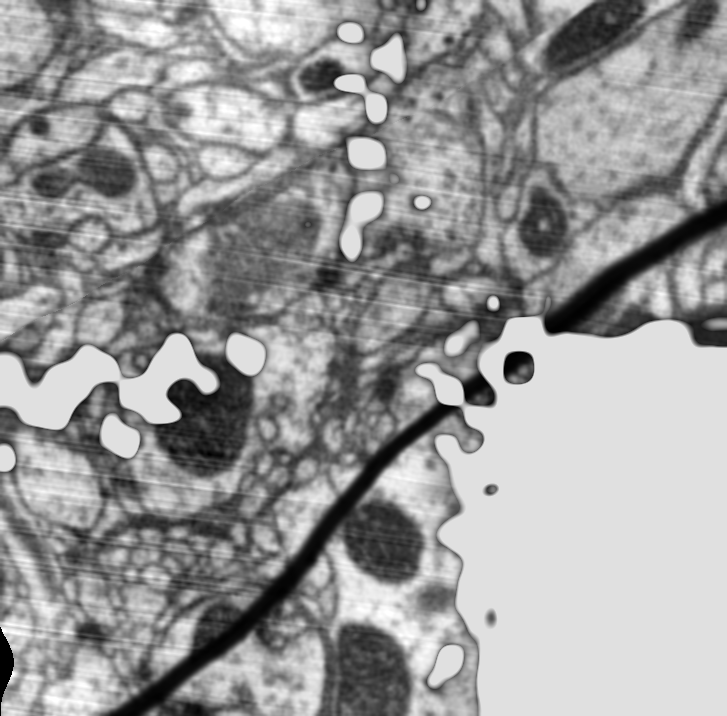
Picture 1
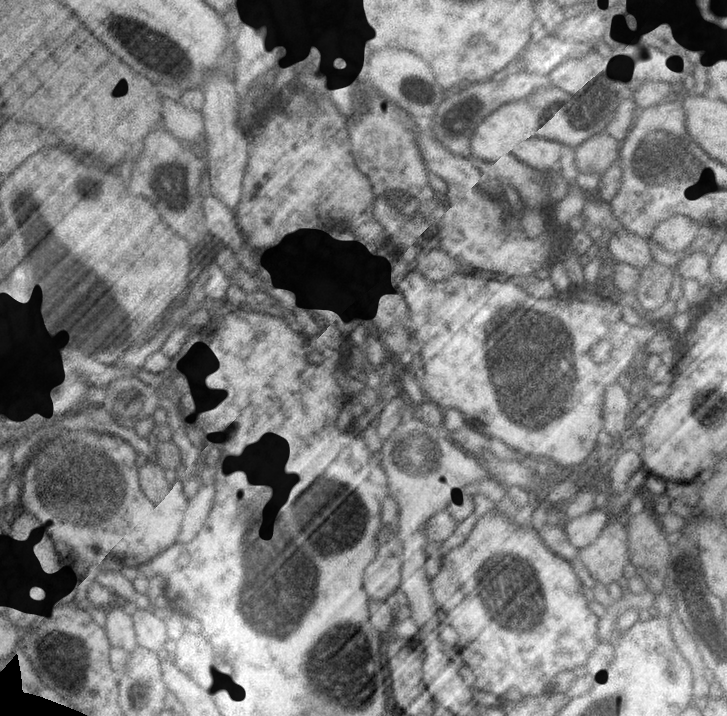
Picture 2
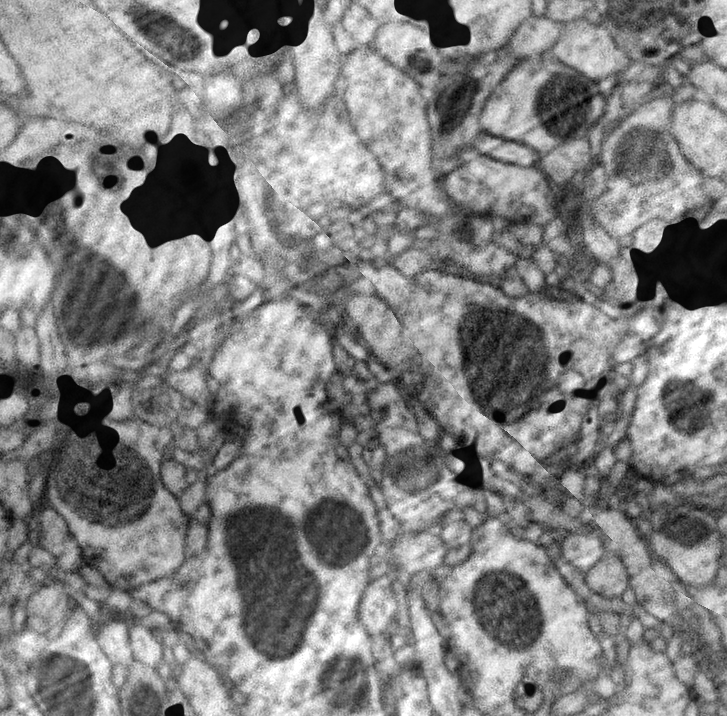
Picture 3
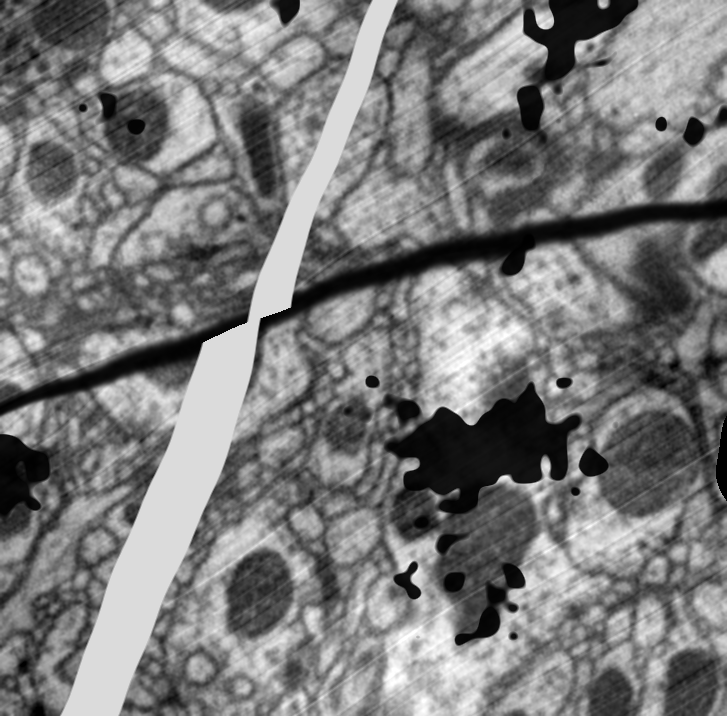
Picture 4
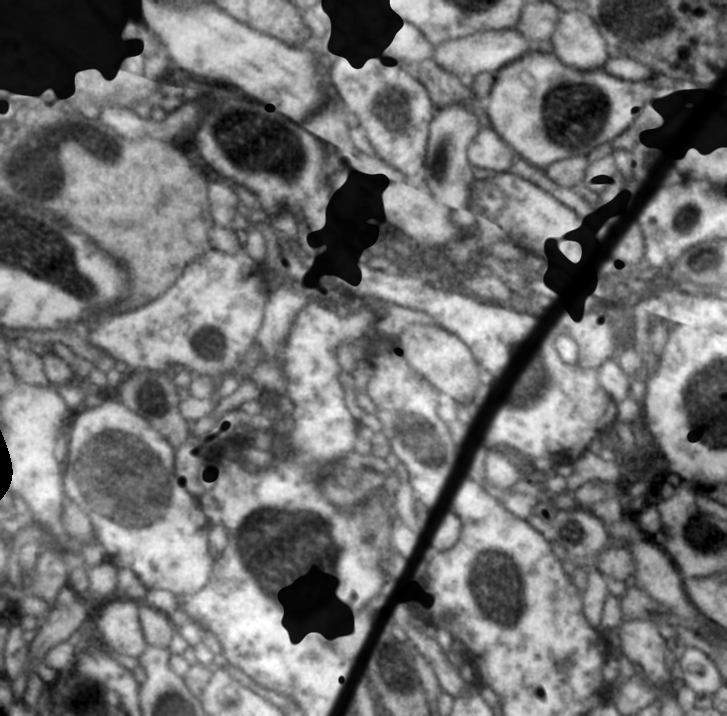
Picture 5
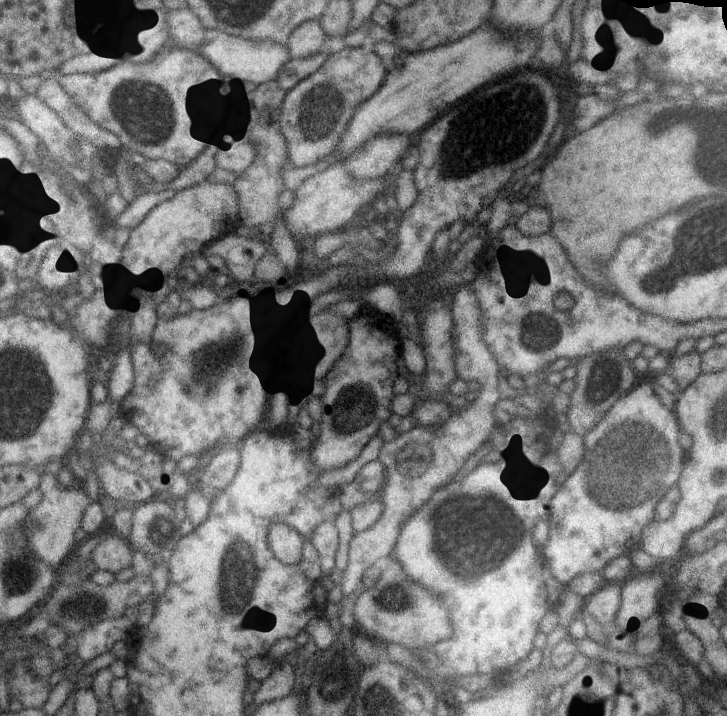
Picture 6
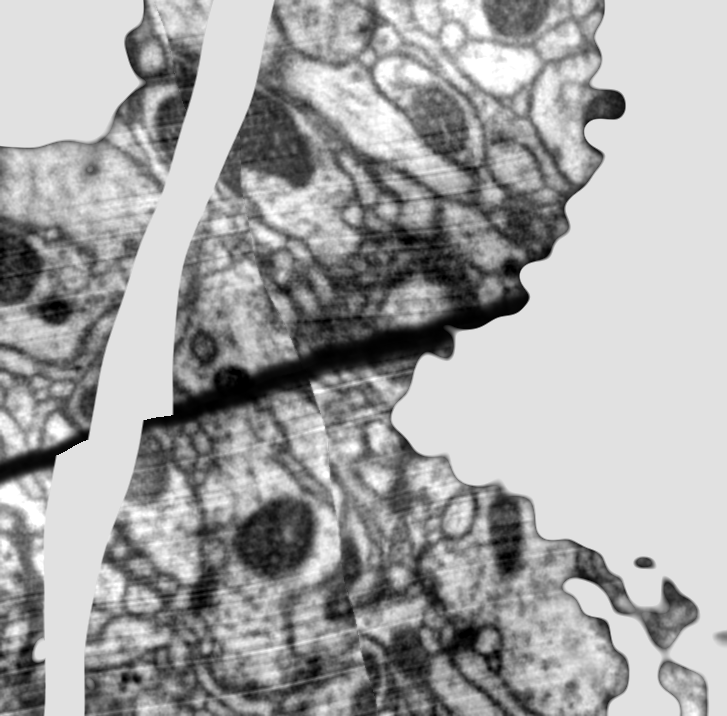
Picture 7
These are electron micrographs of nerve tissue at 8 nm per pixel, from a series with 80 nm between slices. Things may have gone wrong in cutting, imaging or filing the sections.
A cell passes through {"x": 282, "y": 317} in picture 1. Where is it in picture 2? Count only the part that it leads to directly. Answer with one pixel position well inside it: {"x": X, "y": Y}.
{"x": 435, "y": 264}

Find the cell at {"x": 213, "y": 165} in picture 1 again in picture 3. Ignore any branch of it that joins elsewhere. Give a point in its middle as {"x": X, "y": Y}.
{"x": 492, "y": 147}

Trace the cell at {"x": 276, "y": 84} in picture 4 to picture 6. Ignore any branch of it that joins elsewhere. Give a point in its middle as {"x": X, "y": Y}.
{"x": 308, "y": 39}

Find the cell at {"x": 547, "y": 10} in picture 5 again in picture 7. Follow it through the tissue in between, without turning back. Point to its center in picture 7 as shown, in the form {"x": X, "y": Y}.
{"x": 552, "y": 47}

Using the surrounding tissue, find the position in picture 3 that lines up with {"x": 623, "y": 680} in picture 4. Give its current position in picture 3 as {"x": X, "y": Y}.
{"x": 135, "y": 689}

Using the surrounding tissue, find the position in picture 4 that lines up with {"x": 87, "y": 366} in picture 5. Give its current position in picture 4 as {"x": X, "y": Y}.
{"x": 683, "y": 344}

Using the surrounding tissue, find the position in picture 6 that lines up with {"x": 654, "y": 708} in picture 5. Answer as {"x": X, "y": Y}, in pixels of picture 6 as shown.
{"x": 83, "y": 705}

